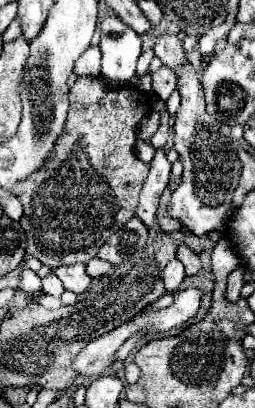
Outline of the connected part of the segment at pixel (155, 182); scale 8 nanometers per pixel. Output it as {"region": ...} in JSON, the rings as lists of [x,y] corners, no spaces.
{"region":[[[164,148],[156,150],[156,156],[150,162],[150,174],[148,174],[148,178],[146,178],[144,186],[142,186],[140,204],[138,204],[138,210],[136,210],[136,216],[146,226],[152,226],[156,222],[158,200],[160,200],[162,192],[166,190],[168,182],[170,182],[170,170],[172,170],[172,164],[166,160]]]}

